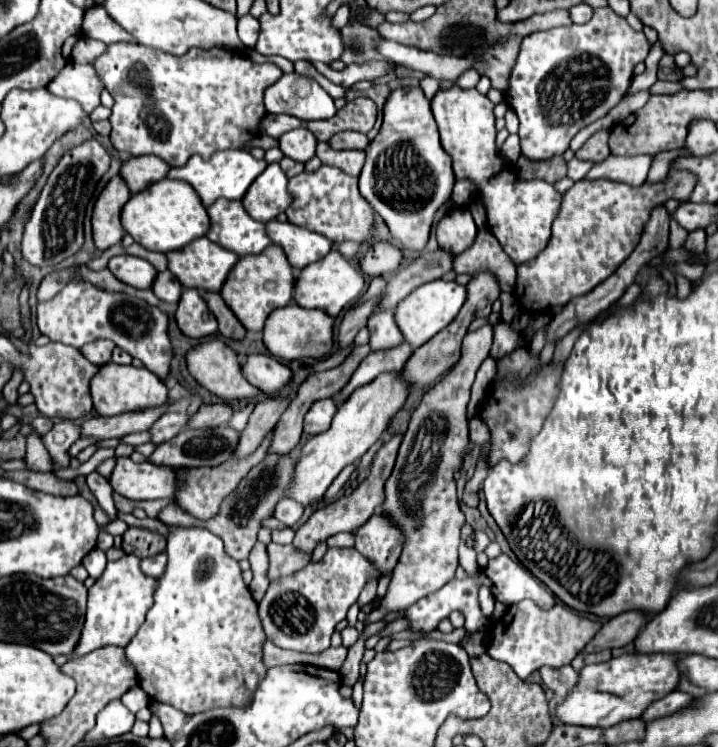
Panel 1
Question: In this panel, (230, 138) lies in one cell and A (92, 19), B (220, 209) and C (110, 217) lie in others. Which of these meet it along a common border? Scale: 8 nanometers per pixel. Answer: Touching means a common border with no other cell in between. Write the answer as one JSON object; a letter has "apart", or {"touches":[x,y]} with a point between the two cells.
{"A":{"touches":[121,41]},"B":"apart","C":"apart"}

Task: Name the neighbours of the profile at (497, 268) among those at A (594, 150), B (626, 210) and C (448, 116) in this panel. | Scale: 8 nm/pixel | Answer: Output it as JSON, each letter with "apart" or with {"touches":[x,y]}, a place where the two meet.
{"A":"apart","B":{"touches":[515,279]},"C":{"touches":[500,246]}}

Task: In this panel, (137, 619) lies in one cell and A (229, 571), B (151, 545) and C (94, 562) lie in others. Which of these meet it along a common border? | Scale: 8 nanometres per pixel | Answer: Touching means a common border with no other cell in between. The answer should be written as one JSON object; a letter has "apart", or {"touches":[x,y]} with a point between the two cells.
{"A":{"touches":[146,614]},"B":{"touches":[132,554]},"C":{"touches":[102,572]}}

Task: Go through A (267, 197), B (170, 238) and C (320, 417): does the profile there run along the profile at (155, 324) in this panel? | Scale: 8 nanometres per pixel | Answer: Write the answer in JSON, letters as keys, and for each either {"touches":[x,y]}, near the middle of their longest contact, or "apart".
{"A":"apart","B":"apart","C":"apart"}

